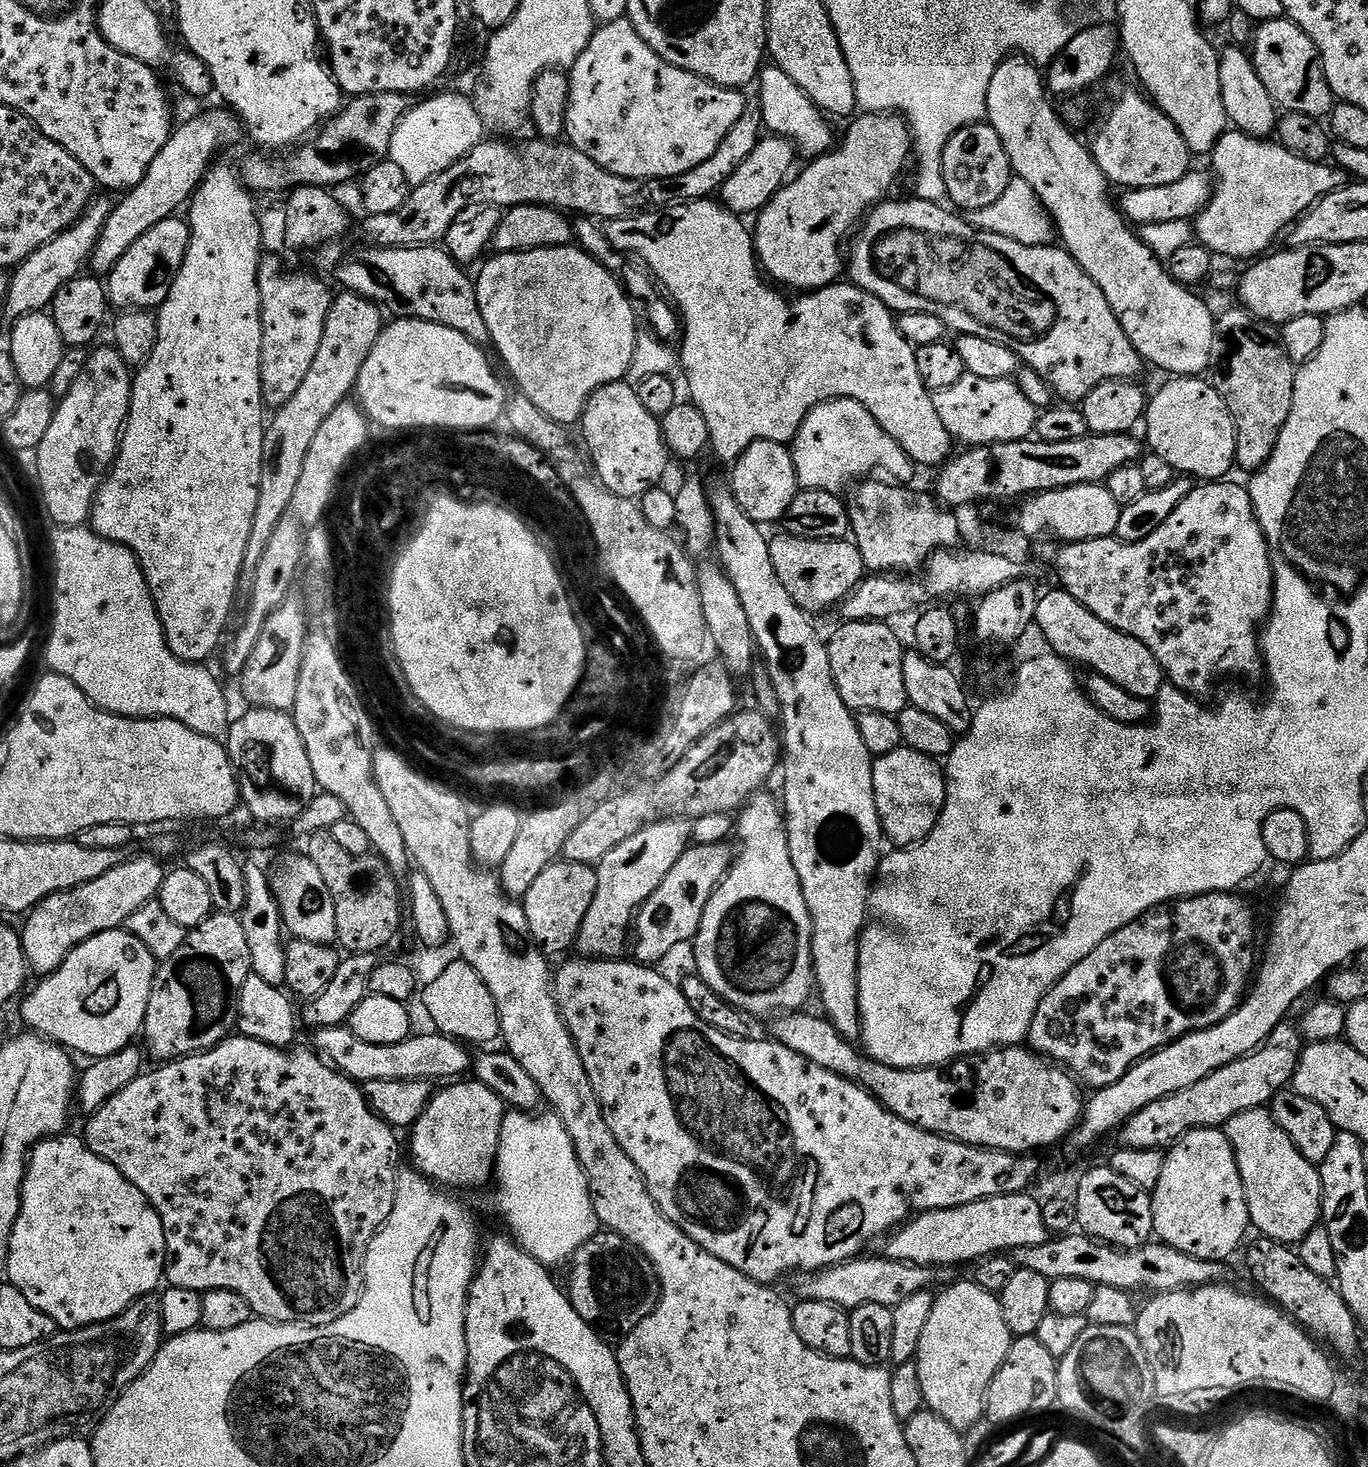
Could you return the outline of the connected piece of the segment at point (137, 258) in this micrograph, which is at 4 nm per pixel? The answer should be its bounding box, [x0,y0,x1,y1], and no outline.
[106,218,192,310]

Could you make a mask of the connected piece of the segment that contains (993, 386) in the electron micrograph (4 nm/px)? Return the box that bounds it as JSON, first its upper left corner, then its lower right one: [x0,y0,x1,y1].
[932,373,1039,446]

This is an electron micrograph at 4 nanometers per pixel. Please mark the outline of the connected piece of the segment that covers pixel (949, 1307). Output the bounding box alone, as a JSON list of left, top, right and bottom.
[916,1279,1013,1430]

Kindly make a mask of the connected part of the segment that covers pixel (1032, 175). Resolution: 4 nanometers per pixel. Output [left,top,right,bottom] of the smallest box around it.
[986,55,1217,378]

